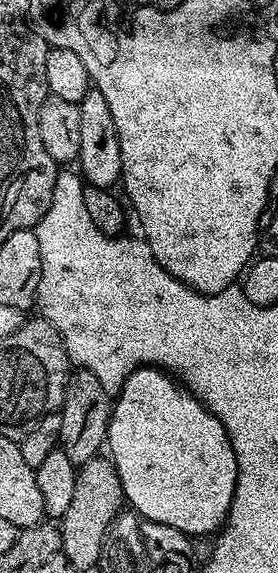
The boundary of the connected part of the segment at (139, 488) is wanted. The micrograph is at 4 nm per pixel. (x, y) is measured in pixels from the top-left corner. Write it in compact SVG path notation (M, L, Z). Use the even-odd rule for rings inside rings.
M138 366L125 377L111 404L108 448L128 507L138 517L167 524L190 538L216 533L224 525L237 485L237 459L229 435L219 418L168 371Z

